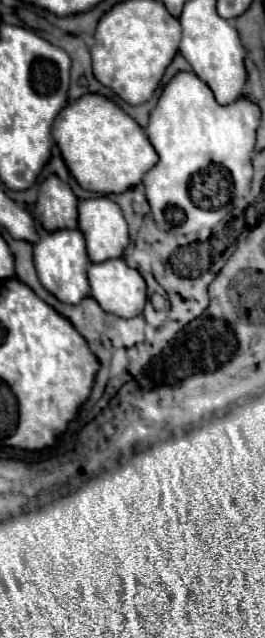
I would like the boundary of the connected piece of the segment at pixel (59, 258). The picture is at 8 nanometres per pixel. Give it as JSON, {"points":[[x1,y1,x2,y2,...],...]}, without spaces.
{"points":[[62,229,62,231,46,233,34,245,34,265,36,265,36,273,40,275,40,283,44,283,44,287,52,295,56,295,56,299,60,299,62,303,76,305,84,297,88,297,88,293,90,293,88,277,86,277,88,263,90,263,90,259,86,253,84,237,78,229]]}

